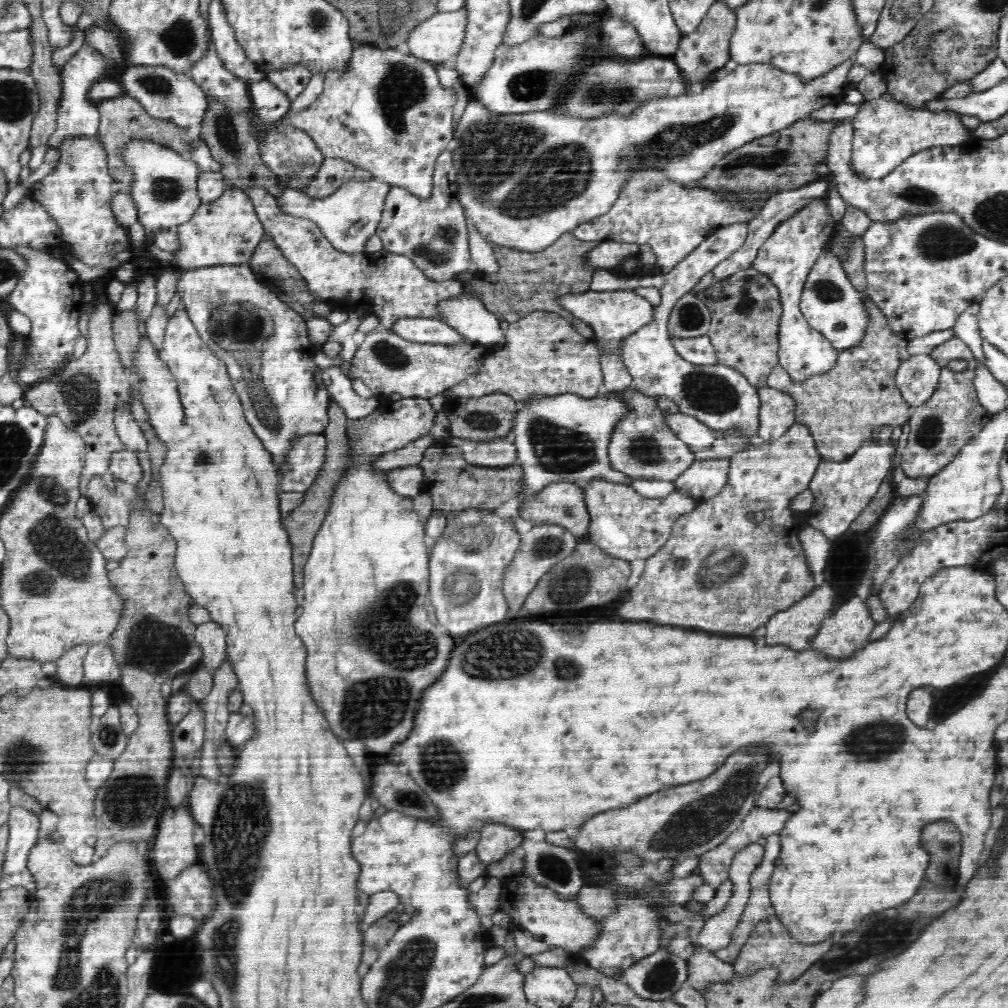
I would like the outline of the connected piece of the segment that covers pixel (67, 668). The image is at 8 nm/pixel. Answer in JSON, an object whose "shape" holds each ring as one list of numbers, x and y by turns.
{"shape":[[92,643,76,645,60,656,54,677,64,685,78,686,83,684,83,664]]}

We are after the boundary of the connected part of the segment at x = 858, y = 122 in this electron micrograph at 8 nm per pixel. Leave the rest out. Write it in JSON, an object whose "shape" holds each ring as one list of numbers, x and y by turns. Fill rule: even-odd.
{"shape":[[887,92,880,98,860,103,860,110,852,123,852,172,864,179,882,179,916,152,934,146,958,146,974,136,973,131,960,121,959,113,913,109,892,99]]}

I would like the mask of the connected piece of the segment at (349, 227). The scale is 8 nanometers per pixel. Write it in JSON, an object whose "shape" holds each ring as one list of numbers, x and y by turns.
{"shape":[[373,178,367,182,350,182,338,188,334,194,326,198,310,198,308,195,285,188,280,197,276,197,277,205,286,214,296,215,315,222,322,234,336,247,346,254,362,254,368,238,377,231,381,221,385,198,391,185]]}

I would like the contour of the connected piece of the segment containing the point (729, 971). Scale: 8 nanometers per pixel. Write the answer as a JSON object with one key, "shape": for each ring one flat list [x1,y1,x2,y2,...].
{"shape":[[698,943,694,948,694,954,688,960,687,984,700,994,704,994,705,988,712,982,725,982,735,974,733,965,716,958,712,950,706,950]]}

